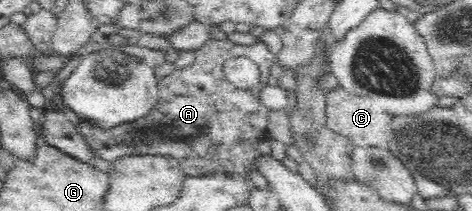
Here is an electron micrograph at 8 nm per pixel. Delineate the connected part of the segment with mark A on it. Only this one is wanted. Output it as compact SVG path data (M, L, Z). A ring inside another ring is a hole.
M228 39L207 41L195 51L195 60L190 66L175 69L159 80L158 102L146 116L112 128L95 127L82 120L74 127L86 141L94 159L113 162L127 156L170 156L179 162L187 176L247 178L248 172L259 170L258 140L266 136L270 112L270 108L261 101L261 92L267 87L266 76L276 58L266 42L240 46ZM239 56L250 58L260 69L261 78L252 88L238 88L225 77L226 61Z

